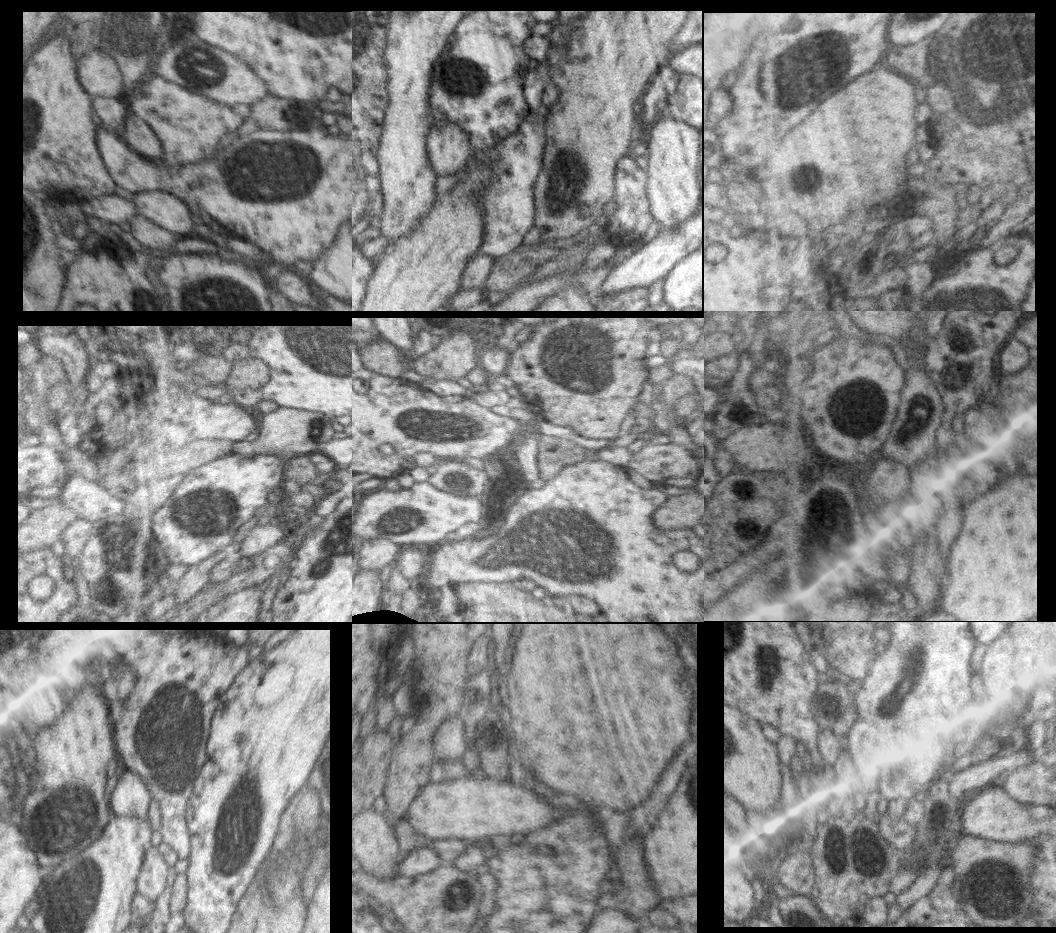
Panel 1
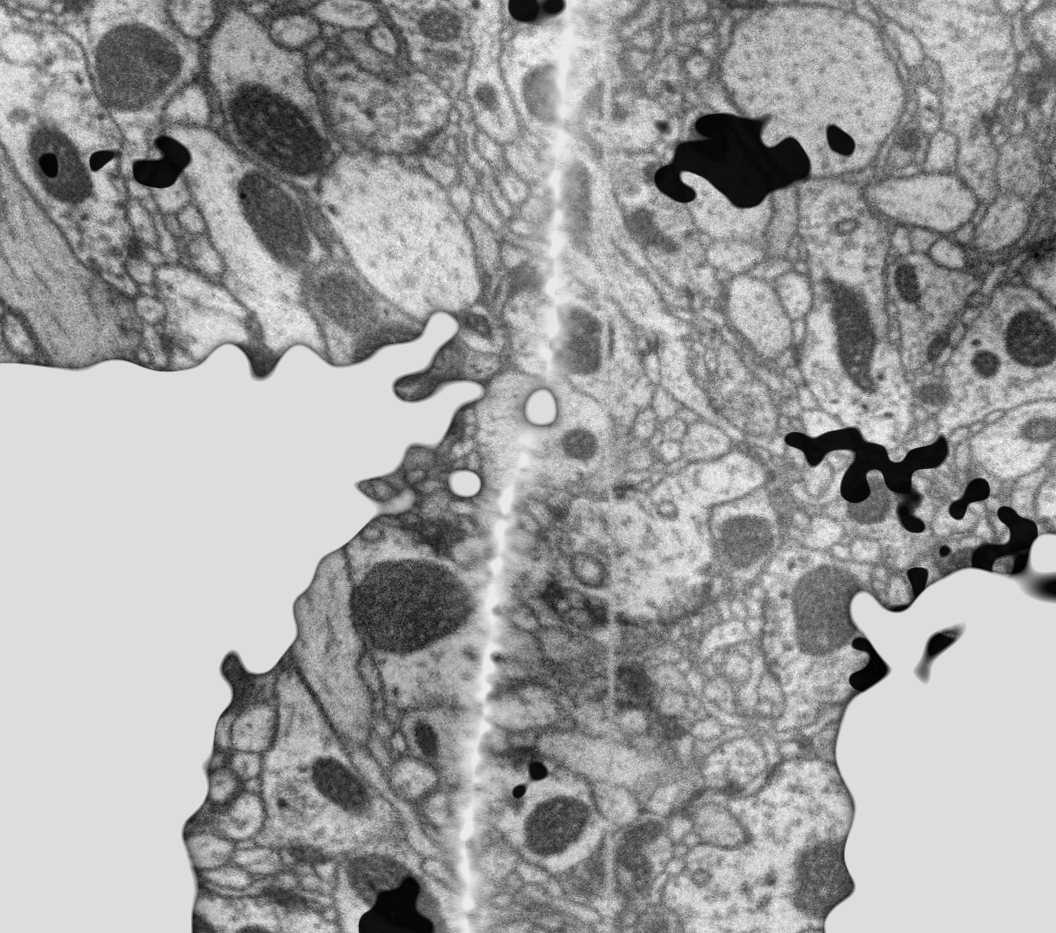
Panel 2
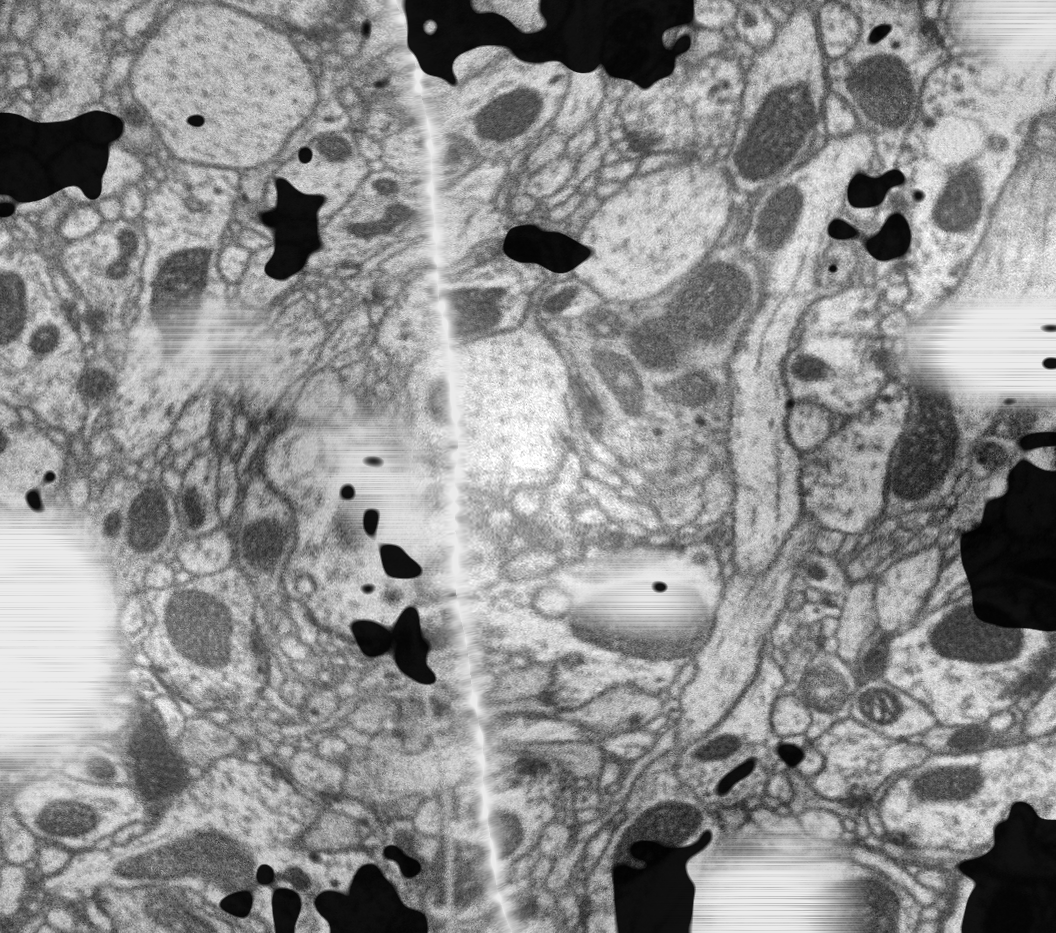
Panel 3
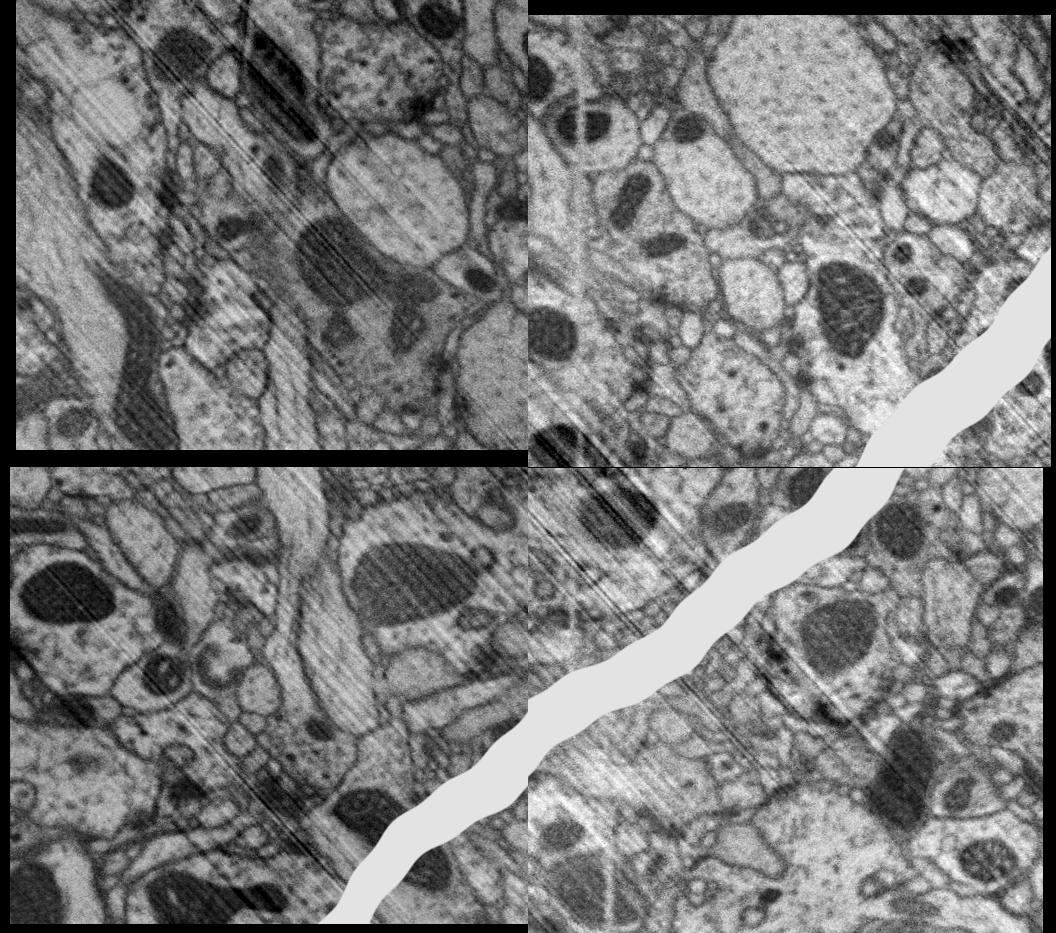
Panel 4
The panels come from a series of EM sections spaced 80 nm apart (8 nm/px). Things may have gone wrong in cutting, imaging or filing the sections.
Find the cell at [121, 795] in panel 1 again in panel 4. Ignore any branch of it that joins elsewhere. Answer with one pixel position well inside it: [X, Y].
[224, 77]

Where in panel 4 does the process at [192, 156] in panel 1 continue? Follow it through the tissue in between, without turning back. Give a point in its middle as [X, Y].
[201, 726]

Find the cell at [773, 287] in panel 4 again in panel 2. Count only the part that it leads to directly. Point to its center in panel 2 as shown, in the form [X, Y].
[754, 308]

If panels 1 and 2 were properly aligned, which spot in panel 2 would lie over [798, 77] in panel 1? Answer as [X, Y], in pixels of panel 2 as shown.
[578, 345]

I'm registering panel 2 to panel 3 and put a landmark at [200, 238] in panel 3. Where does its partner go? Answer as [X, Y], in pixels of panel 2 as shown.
[832, 266]

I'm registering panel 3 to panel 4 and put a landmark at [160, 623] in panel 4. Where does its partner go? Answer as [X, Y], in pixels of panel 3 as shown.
[881, 661]

